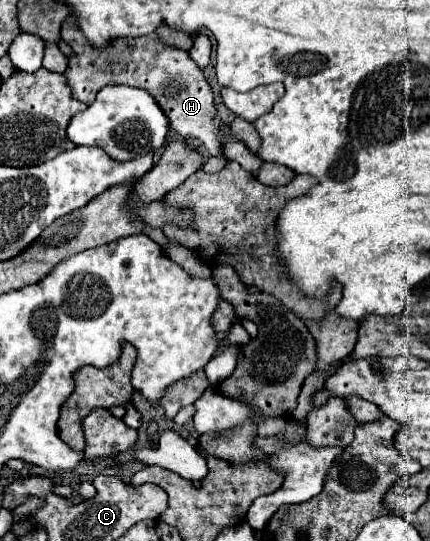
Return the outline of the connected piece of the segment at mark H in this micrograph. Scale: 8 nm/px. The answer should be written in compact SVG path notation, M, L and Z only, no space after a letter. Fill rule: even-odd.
M71 16L61 26L61 38L75 50L75 56L69 58L69 68L65 70L65 74L77 100L91 104L95 100L95 94L107 84L127 84L143 88L159 102L159 106L169 118L171 128L179 136L201 140L211 156L221 154L217 128L221 128L223 124L215 116L211 88L203 78L201 68L191 62L187 52L161 44L155 34L139 38L117 38L107 50L99 52L79 32L75 18Z

